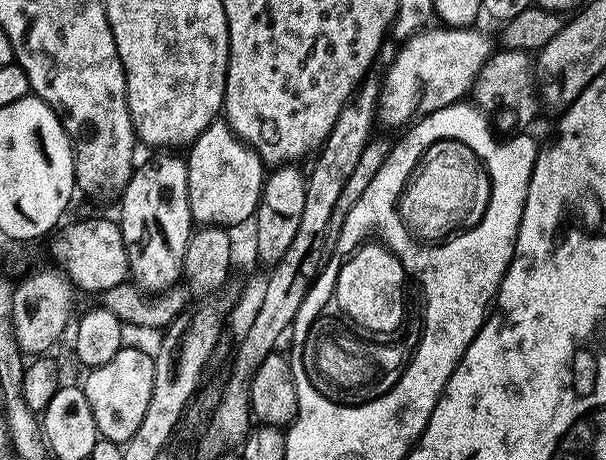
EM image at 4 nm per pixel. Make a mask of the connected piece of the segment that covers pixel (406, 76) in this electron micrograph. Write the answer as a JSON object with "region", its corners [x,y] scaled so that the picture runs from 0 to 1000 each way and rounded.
{"region":[[[728,57],[726,67],[713,65],[700,63],[678,78],[668,91],[673,96],[655,115],[653,130],[642,141],[640,157],[630,163],[624,217],[629,270],[672,270],[691,241],[721,241],[761,222],[771,209],[766,204],[781,196],[792,157],[815,117],[810,89],[795,70],[785,67],[784,57]]]}

